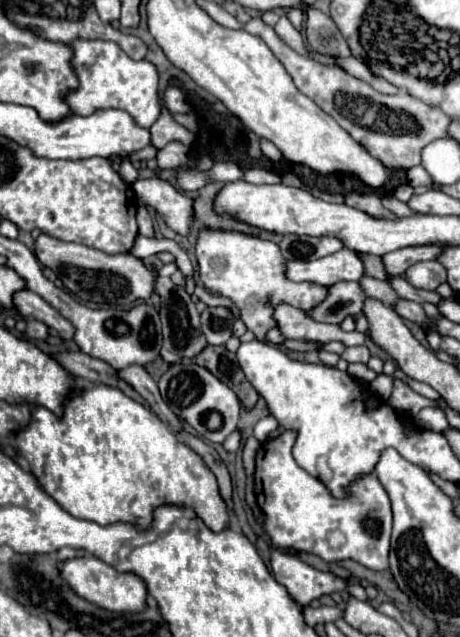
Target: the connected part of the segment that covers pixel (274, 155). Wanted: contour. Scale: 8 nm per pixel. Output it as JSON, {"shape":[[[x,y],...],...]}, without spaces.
{"shape":[[[260,139],[260,149],[262,149],[262,153],[268,157],[268,159],[272,159],[272,161],[280,161],[282,159],[282,153],[274,147],[274,143],[270,143],[268,139]]]}

